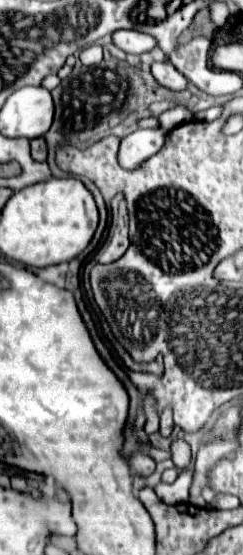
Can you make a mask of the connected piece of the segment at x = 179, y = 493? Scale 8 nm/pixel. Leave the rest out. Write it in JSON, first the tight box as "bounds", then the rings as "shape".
{"bounds":[155,469,193,505],"shape":[[[185,469],[172,484],[160,482],[155,487],[157,497],[168,505],[177,505],[189,501],[189,487],[193,483],[193,469]]]}

